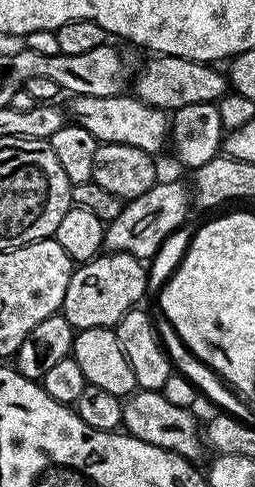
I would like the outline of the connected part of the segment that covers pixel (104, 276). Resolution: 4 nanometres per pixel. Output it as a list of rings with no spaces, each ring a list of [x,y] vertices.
[[[101,252],[86,261],[77,264],[72,270],[72,278],[66,287],[66,299],[64,300],[63,314],[64,318],[69,321],[73,329],[79,331],[89,329],[90,327],[113,328],[132,309],[141,304],[144,292],[148,289],[148,273],[144,270],[145,262],[141,258],[130,255],[129,253],[110,253]]]

